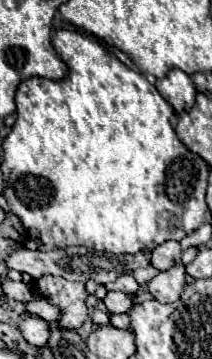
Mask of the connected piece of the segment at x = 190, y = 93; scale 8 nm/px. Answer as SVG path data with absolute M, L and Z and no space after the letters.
M170 70L164 80L156 80L158 92L164 96L164 100L180 112L188 112L196 100L196 88L192 84L192 78L184 74L182 70Z

